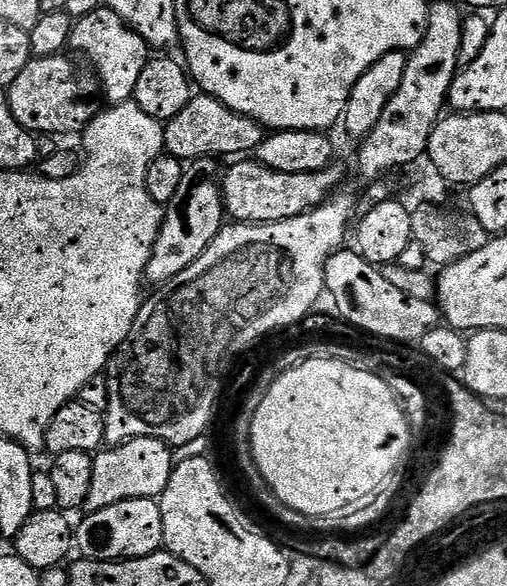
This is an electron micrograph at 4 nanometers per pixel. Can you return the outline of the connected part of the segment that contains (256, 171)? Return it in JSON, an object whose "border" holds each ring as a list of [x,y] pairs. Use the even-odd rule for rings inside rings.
{"border":[[[240,158],[229,164],[232,165],[222,176],[224,210],[233,221],[245,224],[272,224],[275,220],[300,216],[323,204],[344,180],[344,172],[337,166],[310,174],[282,174],[264,164],[257,164],[252,158]]]}

